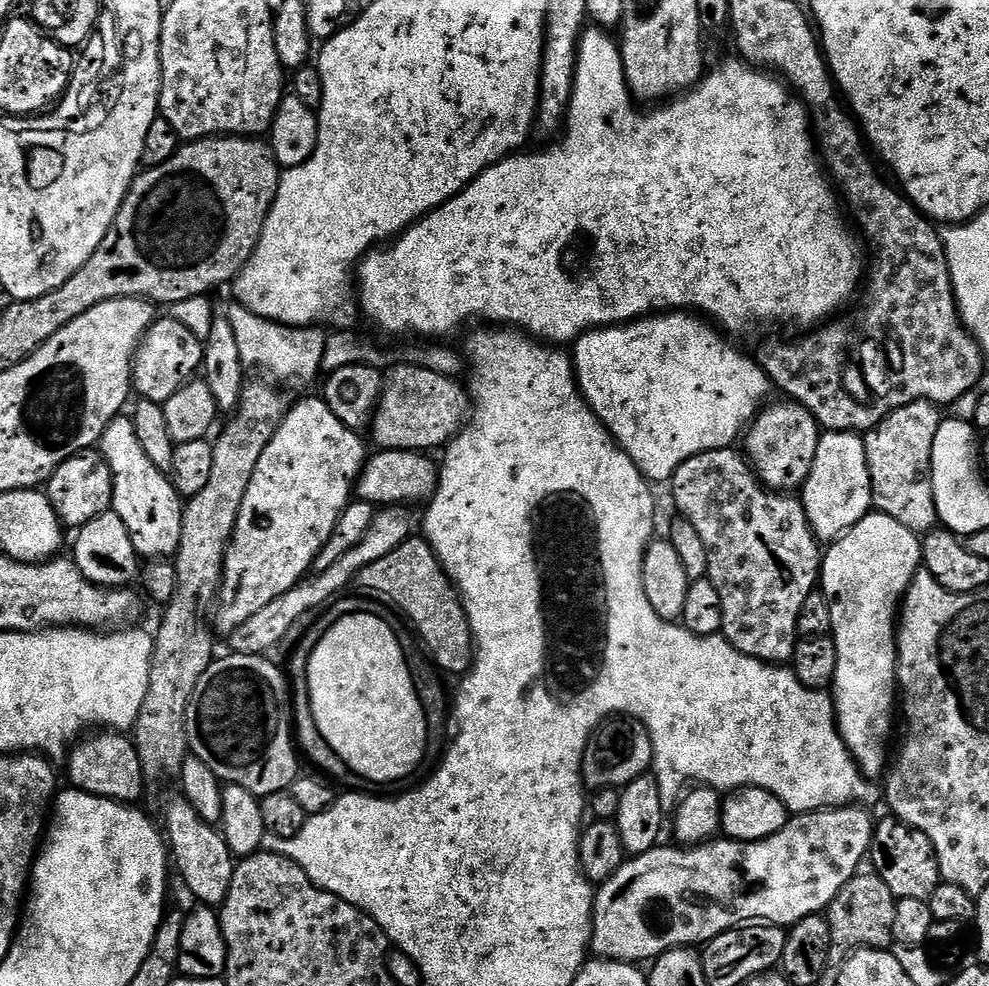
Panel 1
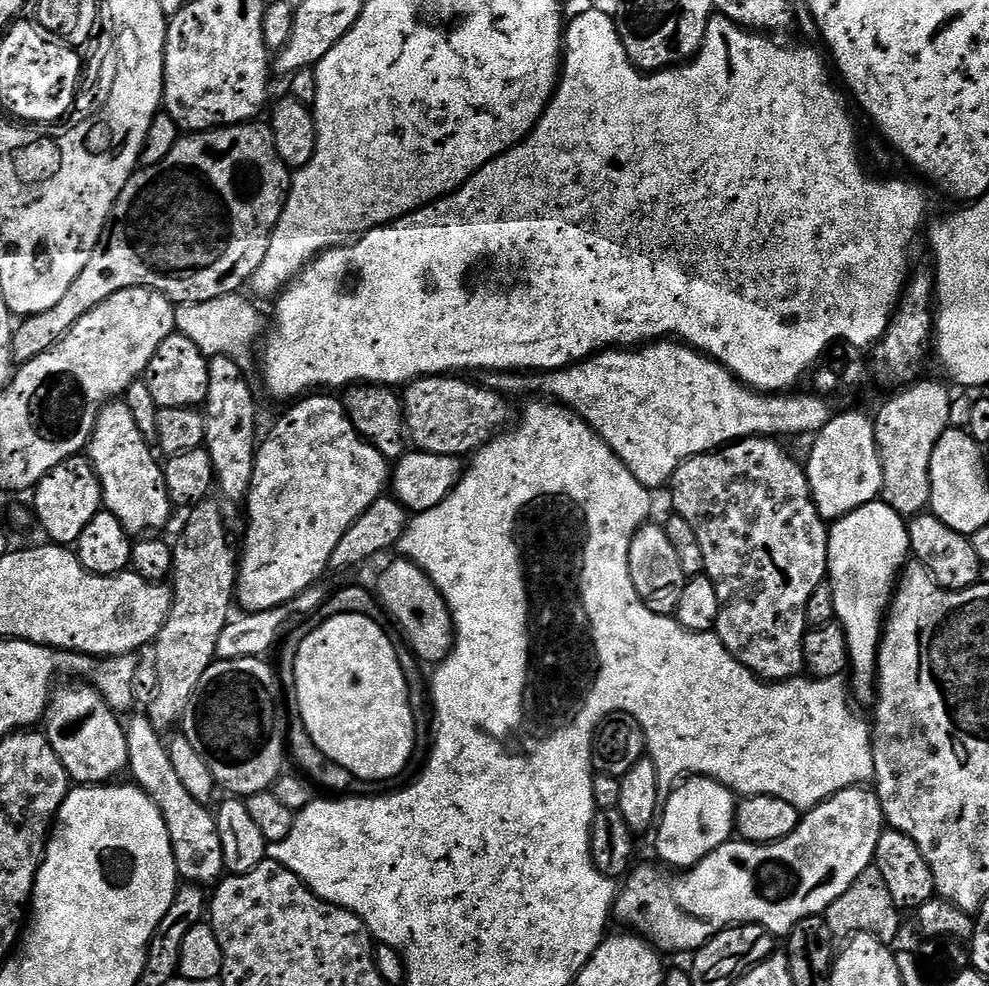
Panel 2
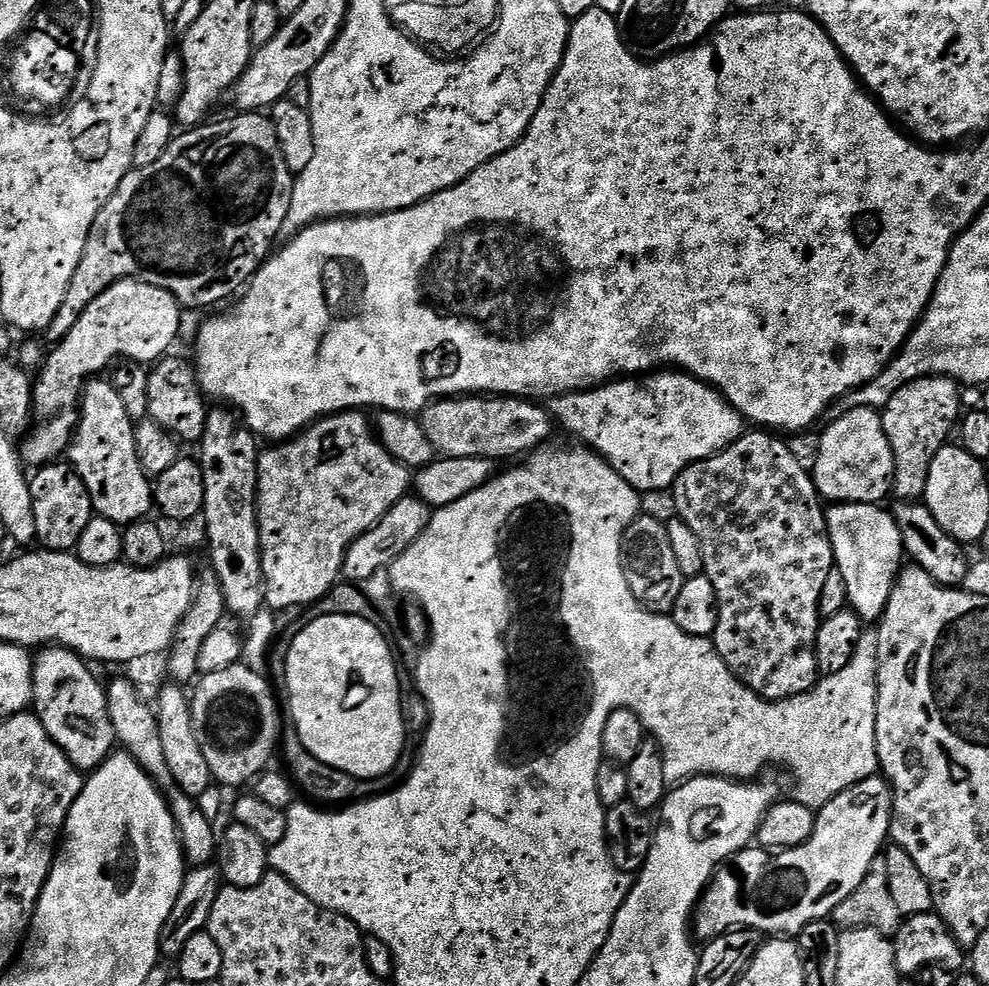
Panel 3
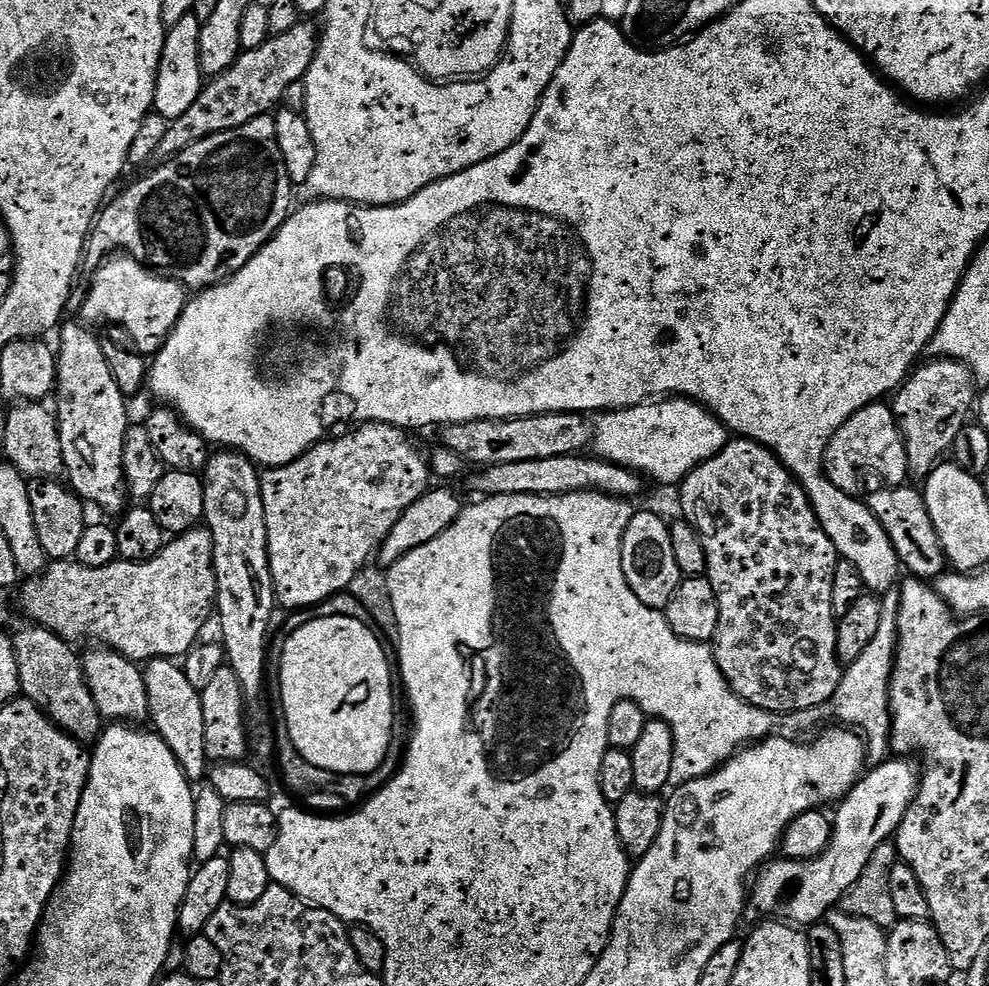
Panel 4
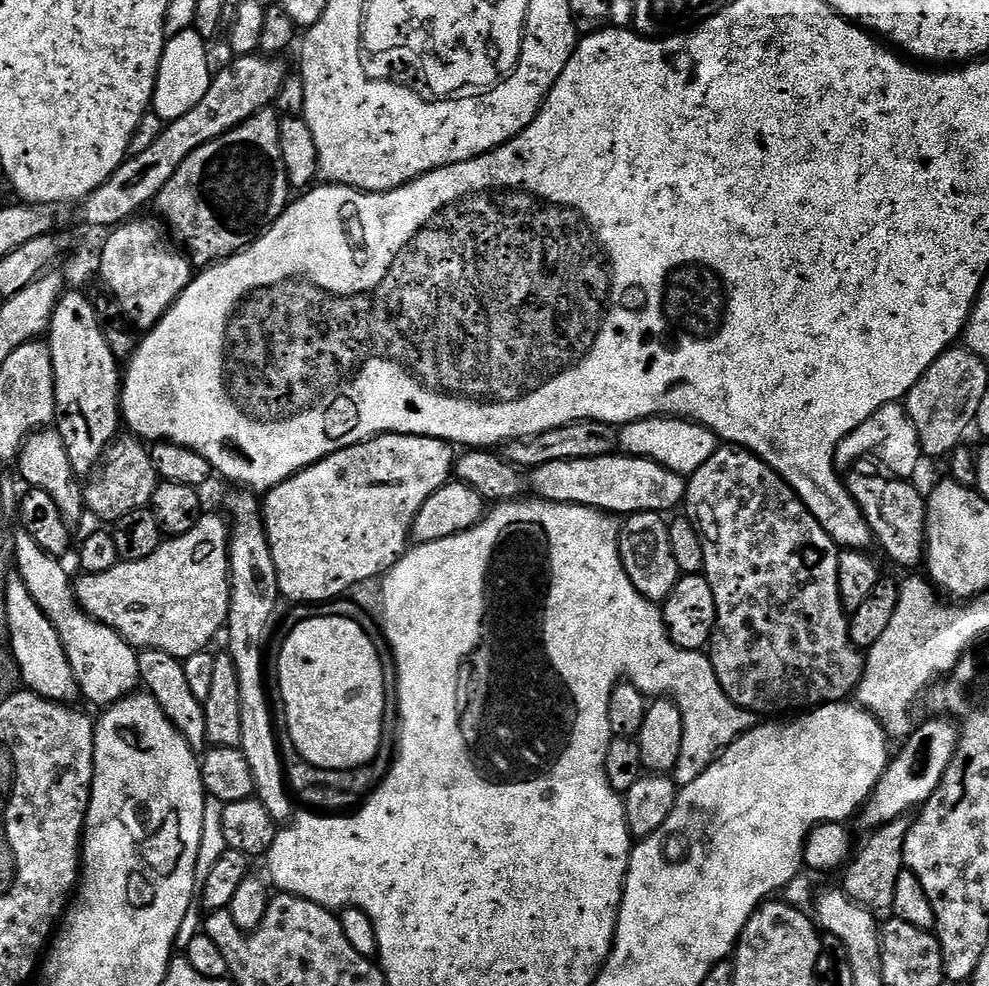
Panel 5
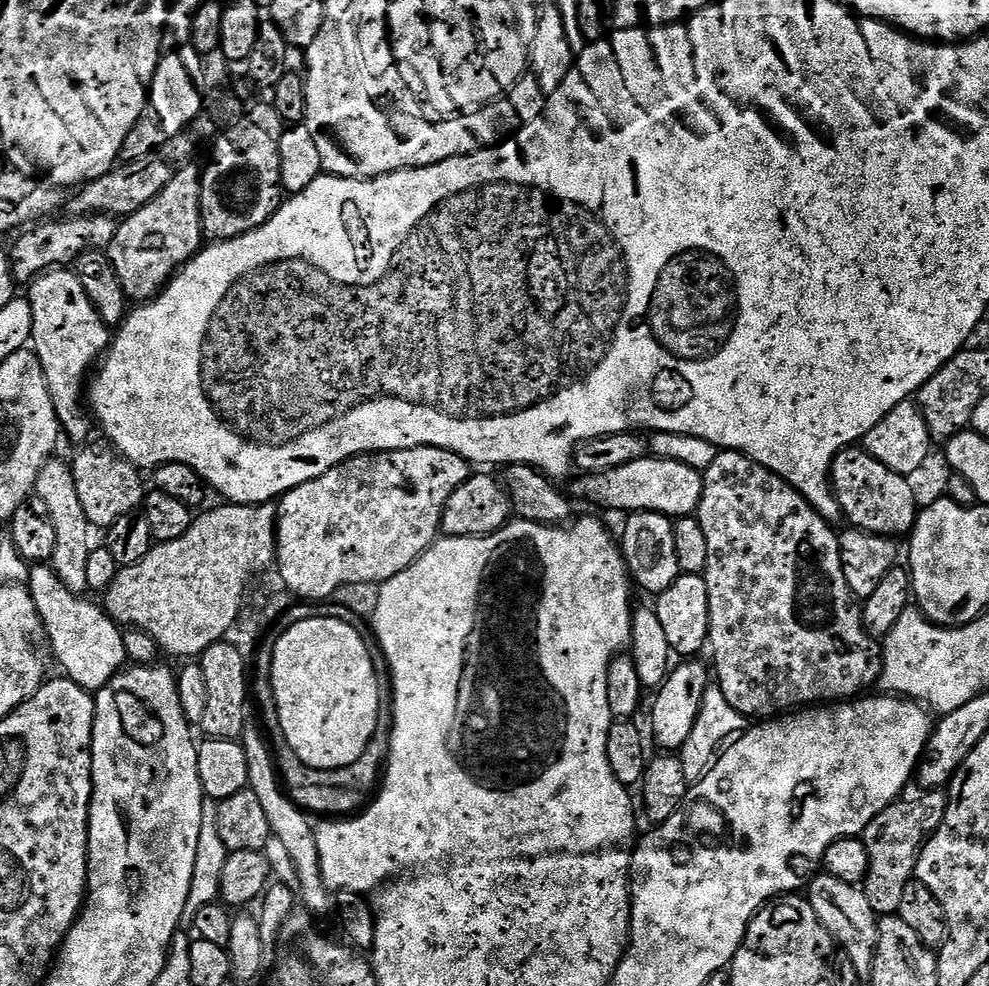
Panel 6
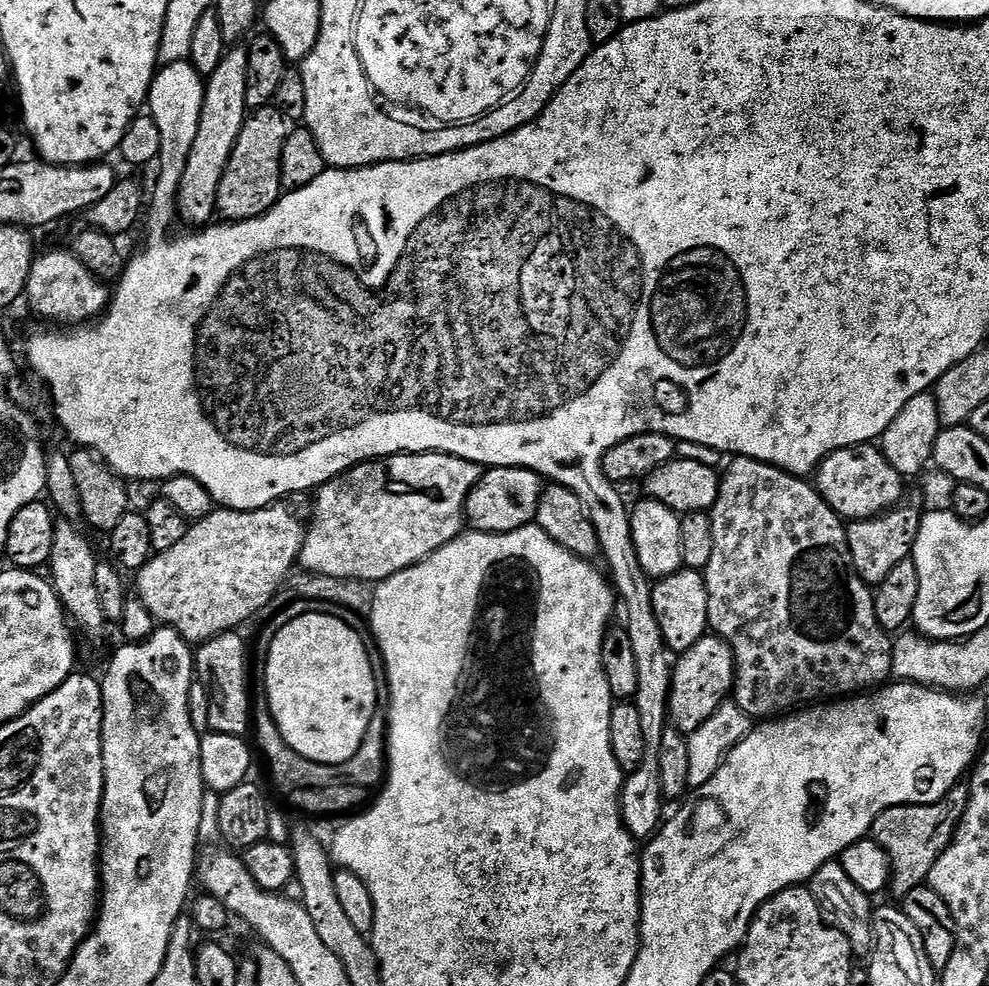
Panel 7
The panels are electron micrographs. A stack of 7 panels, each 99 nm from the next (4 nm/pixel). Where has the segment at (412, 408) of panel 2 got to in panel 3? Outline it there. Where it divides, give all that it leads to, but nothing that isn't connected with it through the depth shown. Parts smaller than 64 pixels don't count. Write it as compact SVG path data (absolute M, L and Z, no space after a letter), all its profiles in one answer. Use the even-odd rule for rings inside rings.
M449 396L433 400L422 413L422 423L430 442L441 457L486 458L503 462L511 456L523 457L547 445L554 421L543 403L519 396Z

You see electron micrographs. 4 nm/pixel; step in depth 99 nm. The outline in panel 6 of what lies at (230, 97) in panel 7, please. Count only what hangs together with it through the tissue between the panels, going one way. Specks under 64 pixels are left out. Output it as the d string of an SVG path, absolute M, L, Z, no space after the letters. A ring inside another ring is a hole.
M189 162L176 169L173 178L142 210L123 217L116 225L114 242L106 250L129 301L147 302L164 291L168 281L195 258L205 243L204 211L200 209L201 169Z

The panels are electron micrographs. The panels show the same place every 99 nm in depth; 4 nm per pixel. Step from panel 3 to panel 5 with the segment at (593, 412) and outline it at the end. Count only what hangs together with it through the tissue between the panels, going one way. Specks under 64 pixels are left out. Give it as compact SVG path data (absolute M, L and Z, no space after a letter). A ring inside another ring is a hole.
M651 416L649 420L636 420L632 424L623 425L619 434L619 447L627 455L653 460L685 478L696 472L698 466L702 466L706 458L713 456L718 447L718 438L709 428L683 418Z

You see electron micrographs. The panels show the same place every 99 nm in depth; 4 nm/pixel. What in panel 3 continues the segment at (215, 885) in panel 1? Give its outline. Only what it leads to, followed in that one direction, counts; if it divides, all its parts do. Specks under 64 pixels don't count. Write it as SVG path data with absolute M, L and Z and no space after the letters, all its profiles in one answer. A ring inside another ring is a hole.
M127 678L116 680L112 685L109 683L106 688L110 722L114 722L119 747L134 757L145 774L161 789L167 790L168 809L172 811L176 823L176 832L180 836L180 847L184 849L185 861L192 866L211 865L218 856L218 828L216 832L216 824L202 812L193 797L188 796L181 788L173 786L170 766L166 764L166 753L162 750L162 734L158 718L153 705L149 701L147 704L136 688L139 687Z

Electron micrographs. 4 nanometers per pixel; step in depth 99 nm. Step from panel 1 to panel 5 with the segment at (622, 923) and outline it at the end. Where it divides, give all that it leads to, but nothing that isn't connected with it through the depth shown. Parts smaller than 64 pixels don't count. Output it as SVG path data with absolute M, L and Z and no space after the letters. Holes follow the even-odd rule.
M943 719L928 720L921 728L911 729L908 739L903 741L901 748L904 749L897 756L895 753L884 779L880 781L880 787L862 809L865 829L875 830L892 820L907 817L911 808L919 809L924 801L931 798L934 790L938 790L960 745L960 728L951 719Z

